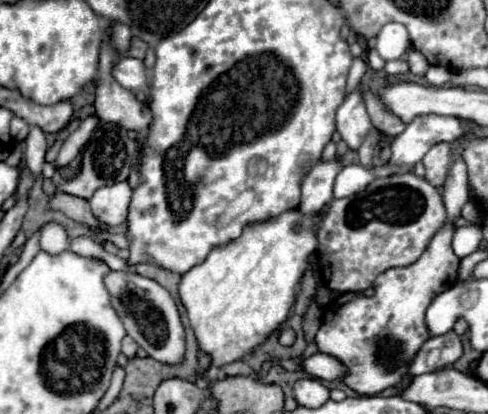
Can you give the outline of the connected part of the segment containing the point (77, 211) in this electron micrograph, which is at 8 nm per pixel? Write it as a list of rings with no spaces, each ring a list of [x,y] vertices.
[[[56,193],[56,195],[48,201],[46,207],[52,209],[52,211],[64,213],[66,217],[70,217],[72,221],[76,221],[76,223],[80,223],[80,225],[98,227],[98,221],[94,219],[94,215],[92,215],[86,199],[80,199],[80,197],[68,195],[68,193]]]

